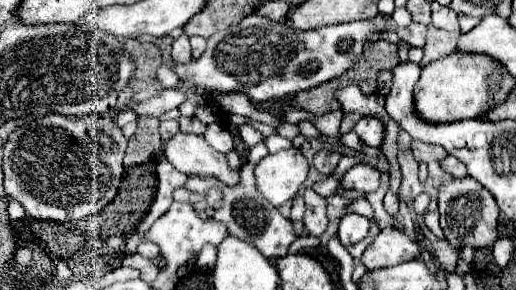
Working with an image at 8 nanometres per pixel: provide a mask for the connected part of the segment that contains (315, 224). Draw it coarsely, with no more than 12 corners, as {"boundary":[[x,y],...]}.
{"boundary":[[304,190],[308,236],[320,238],[328,226],[326,198]]}

